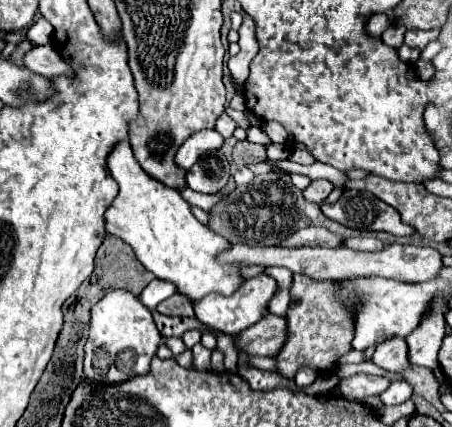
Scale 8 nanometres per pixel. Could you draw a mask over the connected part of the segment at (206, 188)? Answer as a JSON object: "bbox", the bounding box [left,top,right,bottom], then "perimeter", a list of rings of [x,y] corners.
{"bbox":[186,151,230,193],"perimeter":[[[208,151],[188,171],[186,181],[192,191],[218,193],[230,177],[230,163],[222,151]]]}

